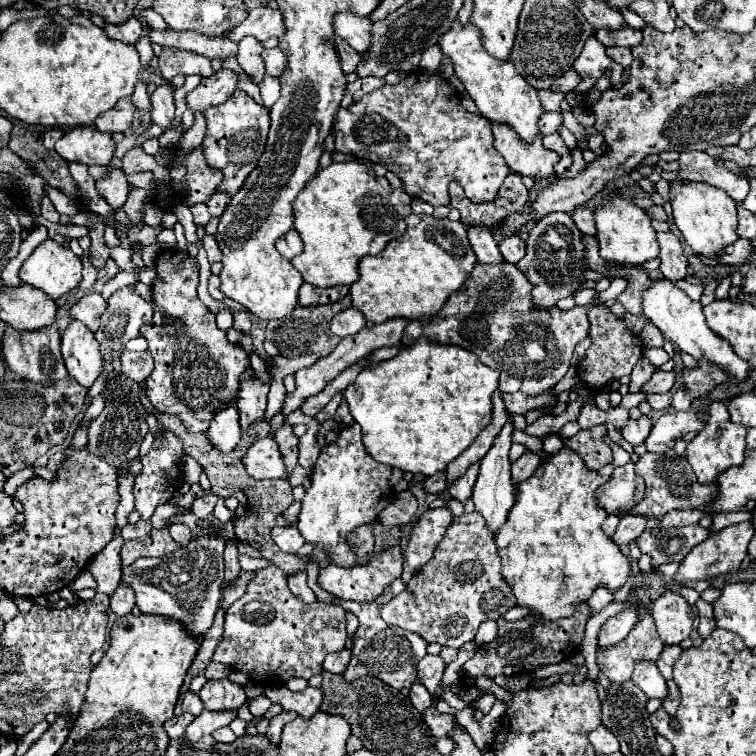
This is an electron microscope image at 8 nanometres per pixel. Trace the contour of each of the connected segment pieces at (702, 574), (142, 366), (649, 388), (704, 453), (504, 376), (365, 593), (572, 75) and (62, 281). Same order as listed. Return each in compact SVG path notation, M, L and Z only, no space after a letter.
M746 520L746 522L740 522L740 524L732 524L732 526L726 526L722 528L720 532L714 532L708 536L708 540L700 542L696 548L692 548L688 552L688 556L682 560L680 564L680 570L676 572L676 582L684 582L684 580L708 580L710 576L716 576L716 574L728 574L728 572L736 572L742 564L742 560L746 558L746 552L748 552L748 542L752 540L754 536L754 528L752 528L752 522Z
M124 352L122 354L122 372L126 378L142 382L154 370L154 360L150 352Z
M656 370L652 374L652 378L648 380L648 384L644 386L644 394L650 396L650 394L666 394L672 390L674 386L674 376L676 372L662 372L662 370Z
M714 402L708 410L708 422L704 430L700 430L694 440L688 442L686 446L686 460L690 462L692 470L696 472L696 478L702 484L710 484L716 480L716 476L724 470L728 470L734 464L744 462L744 452L746 452L746 426L732 424L728 410L722 402Z
M476 262L476 268L472 270L470 278L464 282L464 288L460 292L452 294L444 308L432 316L430 324L420 324L420 320L410 322L402 336L402 346L412 346L414 340L420 336L428 336L430 340L436 340L438 344L454 344L460 348L466 348L478 356L478 360L496 372L500 372L500 390L502 392L524 392L528 396L540 396L540 392L552 390L558 380L568 372L570 358L580 340L588 336L590 324L588 324L588 306L574 306L570 310L558 310L548 308L540 310L532 304L532 284L516 268L516 264L480 264Z
M396 544L396 546L390 546L388 550L380 552L376 558L372 558L368 564L364 566L354 566L354 568L340 568L340 566L326 566L320 570L320 576L318 576L318 586L326 592L330 592L332 596L338 596L338 598L344 598L344 600L356 600L356 602L372 602L376 600L384 588L400 578L402 574L402 548Z
M570 70L570 72L566 72L560 80L554 82L552 90L554 90L554 92L560 92L560 94L566 94L566 92L570 92L570 90L580 82L580 80L582 80L582 78L580 78L574 70Z
M44 240L22 264L20 280L58 300L82 280L82 260L66 246Z

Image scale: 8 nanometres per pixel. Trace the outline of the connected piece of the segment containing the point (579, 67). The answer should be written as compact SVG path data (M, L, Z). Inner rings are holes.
M590 36L582 54L574 62L574 70L582 78L596 78L598 80L610 68L612 68L612 60L606 56L606 48L602 44L598 44L598 40L594 36Z

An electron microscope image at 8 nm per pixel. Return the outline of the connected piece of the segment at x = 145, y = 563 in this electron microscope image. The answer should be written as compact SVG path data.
M202 532L198 534L186 548L180 548L178 552L172 552L162 558L138 558L134 564L122 568L122 580L126 584L132 584L134 594L136 594L136 606L140 608L142 614L150 616L166 616L172 618L180 624L186 624L186 630L194 636L194 640L200 644L210 626L214 624L214 616L218 610L220 602L220 584L224 582L224 540L216 534Z

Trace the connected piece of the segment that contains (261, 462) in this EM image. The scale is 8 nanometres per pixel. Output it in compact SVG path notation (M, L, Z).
M258 438L244 456L246 472L256 480L266 478L282 478L286 474L286 466L278 444L274 438Z

